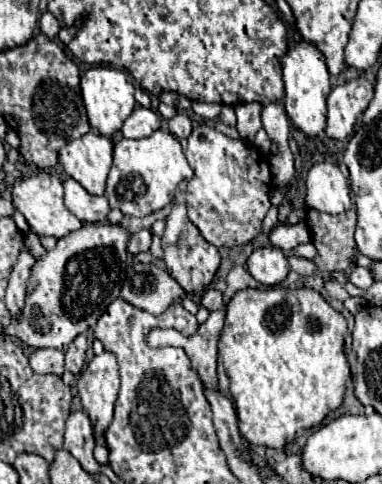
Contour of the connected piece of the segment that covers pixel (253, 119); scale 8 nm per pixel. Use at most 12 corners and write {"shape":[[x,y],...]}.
{"shape":[[260,103],[236,107],[238,133],[252,143],[262,129]]}

